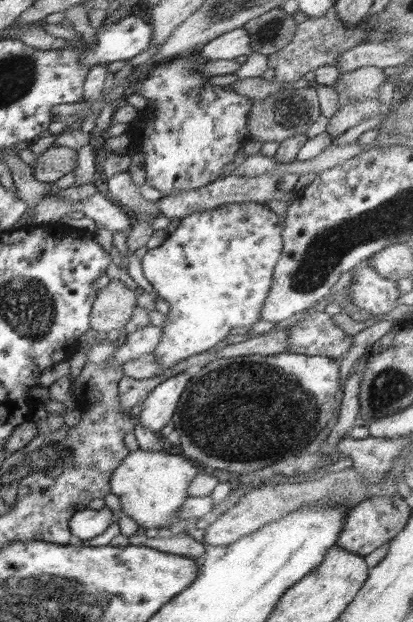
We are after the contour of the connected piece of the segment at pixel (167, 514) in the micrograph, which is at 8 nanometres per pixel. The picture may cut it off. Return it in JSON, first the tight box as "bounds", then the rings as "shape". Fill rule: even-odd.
{"bounds":[110,450,205,533],"shape":[[[175,450],[131,451],[121,466],[111,474],[110,492],[120,498],[123,514],[138,522],[143,530],[158,529],[167,533],[174,514],[188,496],[188,486],[205,469]]]}

